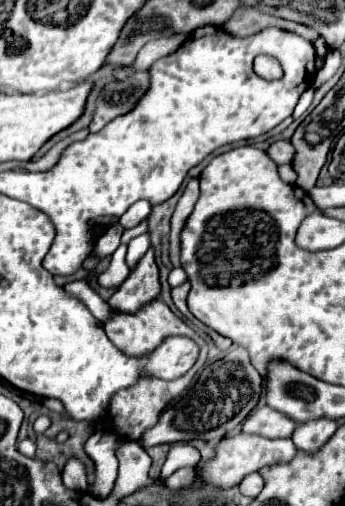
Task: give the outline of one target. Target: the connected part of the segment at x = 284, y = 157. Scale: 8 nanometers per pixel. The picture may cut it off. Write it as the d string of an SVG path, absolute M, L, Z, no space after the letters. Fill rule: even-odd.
M278 140L268 148L268 156L280 166L280 164L288 164L294 158L294 146L290 146L288 140Z

